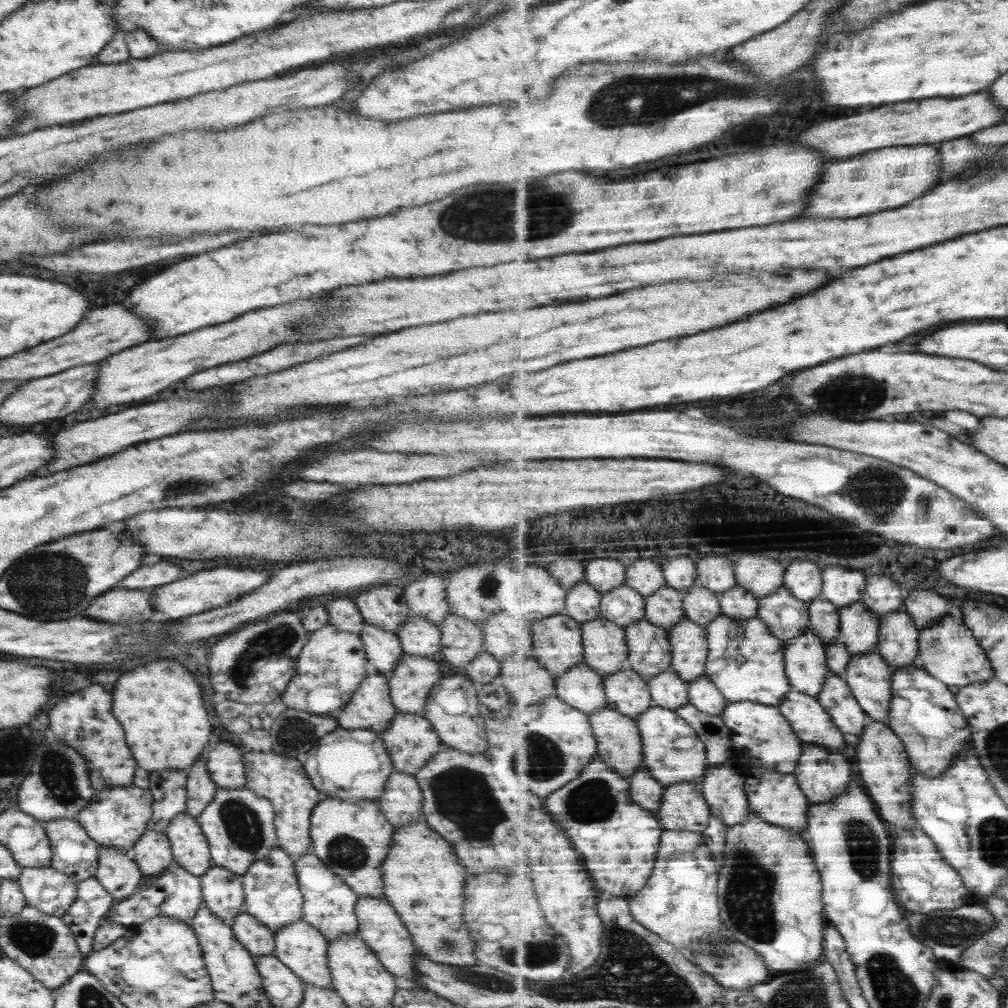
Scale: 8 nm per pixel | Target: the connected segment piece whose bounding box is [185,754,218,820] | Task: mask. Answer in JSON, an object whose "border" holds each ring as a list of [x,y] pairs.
{"border":[[[206,754],[199,756],[199,759],[188,768],[189,774],[187,778],[187,804],[186,815],[194,819],[198,819],[204,808],[212,802],[217,791],[217,786],[212,778],[209,777],[207,768],[205,767]]]}

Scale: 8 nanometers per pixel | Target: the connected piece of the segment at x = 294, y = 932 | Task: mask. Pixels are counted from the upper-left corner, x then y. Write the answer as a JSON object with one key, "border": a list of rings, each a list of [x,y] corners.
{"border":[[[303,918],[291,922],[279,930],[274,930],[275,950],[273,955],[287,966],[303,982],[315,984],[320,988],[331,988],[331,972],[327,961],[328,941],[326,937],[313,926],[310,926]]]}

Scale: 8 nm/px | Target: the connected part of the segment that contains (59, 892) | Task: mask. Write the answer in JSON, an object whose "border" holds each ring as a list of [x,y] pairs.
{"border":[[[51,867],[21,868],[18,885],[27,904],[50,916],[62,916],[78,896],[78,884]]]}

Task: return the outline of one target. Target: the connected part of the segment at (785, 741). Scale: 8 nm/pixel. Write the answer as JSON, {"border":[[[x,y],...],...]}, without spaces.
{"border":[[[743,700],[731,702],[722,714],[725,723],[733,730],[734,750],[732,764],[749,779],[755,768],[765,768],[776,772],[792,774],[801,764],[805,744],[789,718],[782,714],[780,707]]]}

